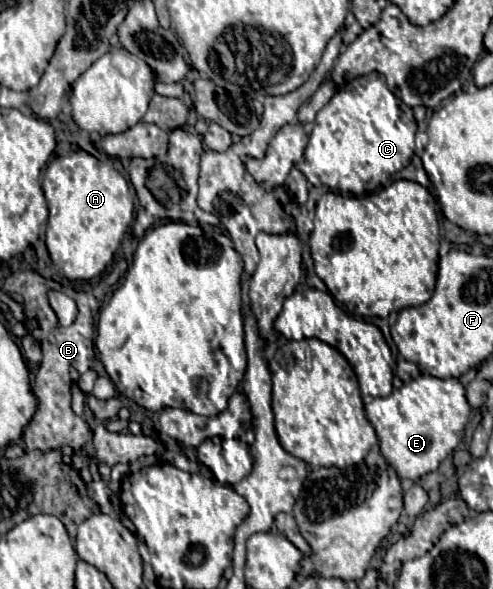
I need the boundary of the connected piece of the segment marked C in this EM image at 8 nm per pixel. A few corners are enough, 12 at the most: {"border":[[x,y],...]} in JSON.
{"border":[[381,73],[338,89],[296,167],[351,195],[409,165],[412,108]]}

